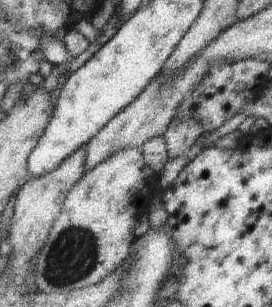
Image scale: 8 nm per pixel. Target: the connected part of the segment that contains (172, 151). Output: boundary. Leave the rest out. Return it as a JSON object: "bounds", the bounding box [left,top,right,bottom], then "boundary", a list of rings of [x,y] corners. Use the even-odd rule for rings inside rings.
{"bounds":[162,117,204,158],"boundary":[[[193,117],[190,119],[174,118],[162,134],[167,144],[169,158],[178,158],[186,154],[202,134],[204,132],[200,123]]]}

